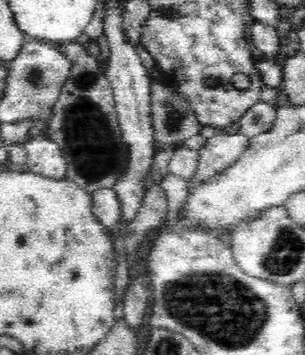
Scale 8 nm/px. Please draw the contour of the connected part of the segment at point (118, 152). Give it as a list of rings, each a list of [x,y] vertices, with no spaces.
[[[43,39],[43,41],[59,48],[71,65],[67,79],[59,87],[59,97],[52,103],[51,113],[47,115],[44,136],[61,148],[68,163],[65,177],[75,182],[77,187],[90,194],[97,189],[111,188],[115,185],[115,179],[119,177],[120,171],[123,170],[124,163],[127,162],[127,148],[121,138],[118,113],[115,111],[114,89],[106,75],[101,73],[98,59],[87,54],[86,44],[82,40],[76,39],[63,43],[50,39]]]

